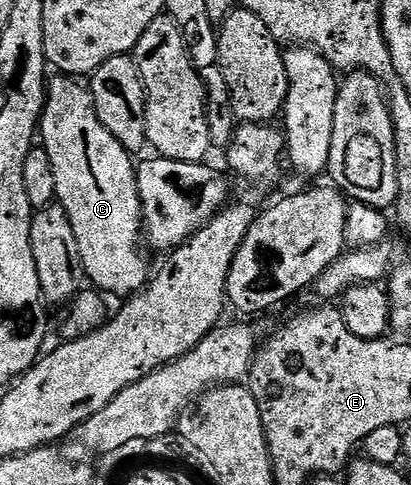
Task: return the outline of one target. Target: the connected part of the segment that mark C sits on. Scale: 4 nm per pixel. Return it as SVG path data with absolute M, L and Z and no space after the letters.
M57 75L54 78L54 81L52 78L47 85L45 112L41 114L39 137L47 155L51 155L51 167L55 167L57 201L66 209L71 227L74 228L84 276L102 294L132 295L144 289L151 277L149 261L141 254L143 218L134 158L120 145L115 135L100 122L90 90L80 80L68 75Z

